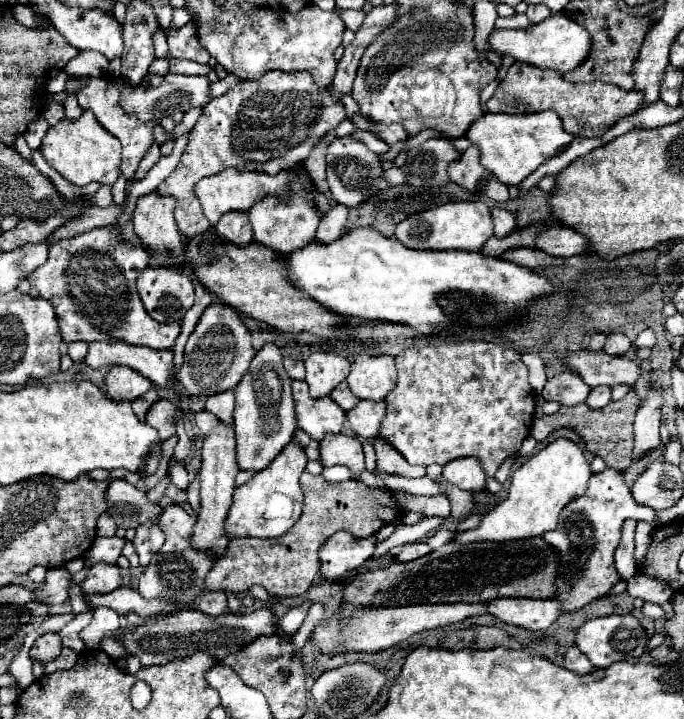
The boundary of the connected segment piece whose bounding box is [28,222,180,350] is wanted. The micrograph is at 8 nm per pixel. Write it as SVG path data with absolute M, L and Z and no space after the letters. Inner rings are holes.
M132 222L124 226L104 226L94 228L90 232L78 234L68 240L58 240L50 246L46 264L38 266L34 272L30 272L28 280L30 284L40 292L40 298L48 300L54 310L60 324L60 332L64 342L84 340L84 342L96 342L96 340L118 340L126 344L136 346L148 346L148 348L172 348L176 336L180 334L180 324L158 324L152 320L146 310L142 308L142 300L136 292L136 278L138 274L150 264L150 254L142 246L140 238L132 230ZM118 234L124 236L124 240L118 240Z

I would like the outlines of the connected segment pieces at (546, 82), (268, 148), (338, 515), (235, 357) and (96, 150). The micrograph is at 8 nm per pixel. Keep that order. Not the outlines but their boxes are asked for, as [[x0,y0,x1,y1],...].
[[486,62,642,136],[158,72,346,238],[206,472,402,596],[178,298,254,398],[40,110,120,186]]

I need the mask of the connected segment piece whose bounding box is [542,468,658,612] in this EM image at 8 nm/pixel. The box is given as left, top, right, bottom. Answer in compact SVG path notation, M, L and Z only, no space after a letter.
M606 468L604 472L592 474L590 484L584 496L568 502L558 518L558 526L552 532L546 532L542 538L560 552L560 570L558 570L558 594L566 612L580 610L588 602L602 598L618 580L618 572L614 568L614 550L620 542L620 528L626 518L646 520L650 524L656 522L656 514L652 508L638 504L624 480L624 472L616 468Z

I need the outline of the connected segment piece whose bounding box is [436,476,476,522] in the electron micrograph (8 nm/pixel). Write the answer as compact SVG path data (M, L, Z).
M438 476L436 478L436 484L440 484L442 492L446 494L446 498L450 500L450 506L452 506L452 512L450 512L450 518L460 522L464 518L468 518L474 510L476 510L476 502L474 502L474 492L464 492L460 488L454 488L454 484L446 482L444 476Z

